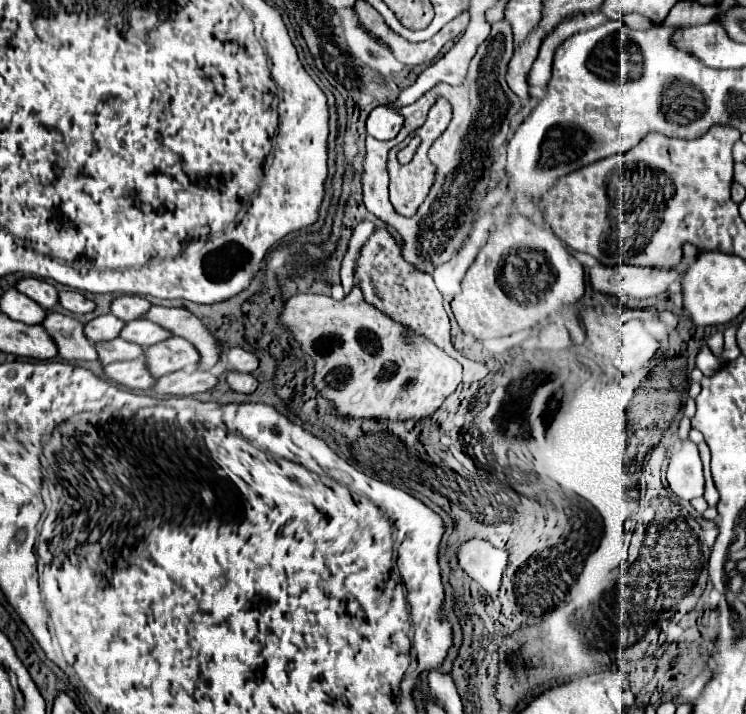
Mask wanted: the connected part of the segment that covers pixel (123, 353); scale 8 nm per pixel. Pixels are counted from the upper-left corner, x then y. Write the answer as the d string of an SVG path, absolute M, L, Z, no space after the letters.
M121 338L97 342L95 348L97 348L97 358L99 358L101 364L111 364L111 362L117 362L117 360L133 360L133 358L141 358L145 362L143 348L139 348L137 344L125 342Z

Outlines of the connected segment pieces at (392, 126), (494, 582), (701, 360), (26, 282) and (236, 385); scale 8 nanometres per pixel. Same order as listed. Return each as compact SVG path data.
M379 106L371 110L367 118L367 134L377 140L391 140L401 128L401 114L389 106Z
M471 538L457 548L457 560L461 568L487 592L499 590L501 576L507 566L505 550L497 550L487 540Z
M701 346L699 352L697 352L697 358L695 358L695 366L703 372L703 376L713 376L717 370L719 370L720 365L717 360L717 356L709 350L709 346Z
M21 278L21 280L17 280L15 288L19 292L23 292L25 296L29 296L31 300L35 300L39 306L45 306L47 310L51 310L57 304L57 290L55 290L55 286L47 284L41 278Z
M227 370L227 384L233 392L255 392L257 388L257 380L251 374L241 374L233 370Z

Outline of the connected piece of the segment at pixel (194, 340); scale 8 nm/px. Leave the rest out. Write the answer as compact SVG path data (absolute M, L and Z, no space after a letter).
M151 306L143 318L169 330L173 336L181 336L187 342L191 342L199 352L199 364L197 364L199 370L209 370L219 360L219 348L215 338L207 332L201 320L195 318L189 310Z

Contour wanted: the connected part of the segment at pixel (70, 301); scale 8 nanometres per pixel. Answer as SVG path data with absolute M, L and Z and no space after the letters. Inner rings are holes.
M63 290L63 292L59 292L59 306L63 306L69 312L75 312L75 314L85 314L95 308L95 302L85 298L77 290Z

